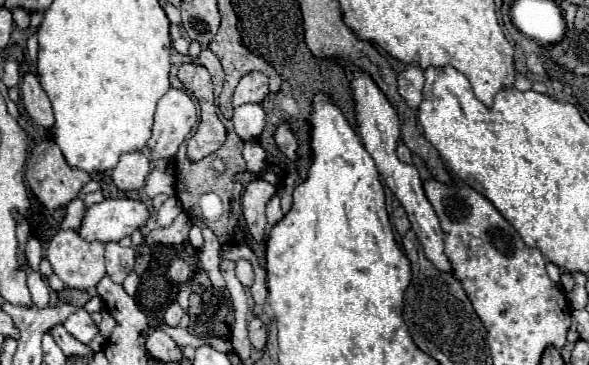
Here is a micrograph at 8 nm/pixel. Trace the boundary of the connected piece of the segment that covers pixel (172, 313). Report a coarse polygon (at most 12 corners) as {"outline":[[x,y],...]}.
{"outline":[[178,303],[166,309],[164,323],[180,327],[184,311]]}

